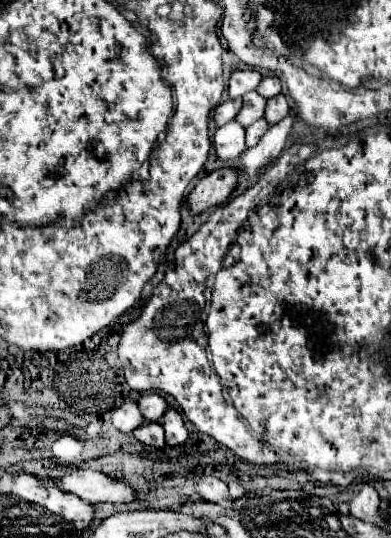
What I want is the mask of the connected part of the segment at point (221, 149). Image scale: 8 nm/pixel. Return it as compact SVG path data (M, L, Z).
M227 122L223 128L217 128L215 138L213 138L213 146L215 146L215 154L221 160L235 160L243 150L247 150L245 146L245 128L239 122Z

